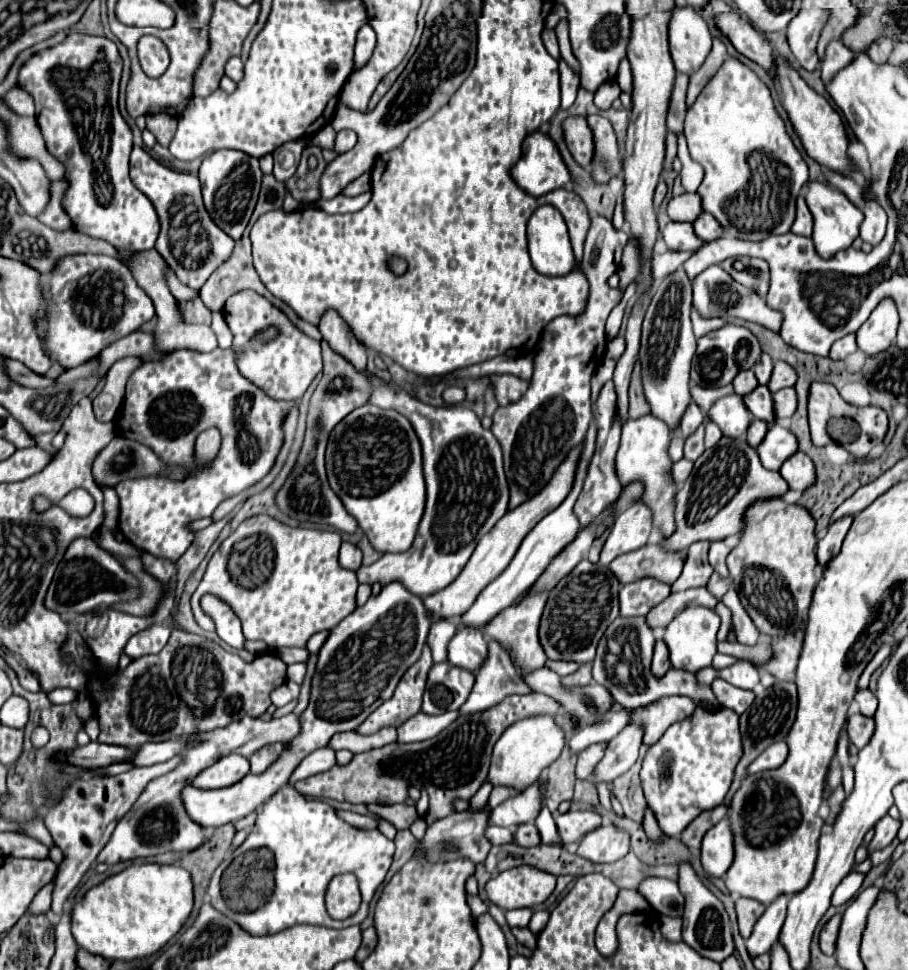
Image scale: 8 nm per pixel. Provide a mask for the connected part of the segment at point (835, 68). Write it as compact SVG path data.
M833 40L827 46L825 60L821 62L821 78L831 80L831 76L835 72L839 72L839 68L845 68L853 58L855 58L855 54L841 40Z

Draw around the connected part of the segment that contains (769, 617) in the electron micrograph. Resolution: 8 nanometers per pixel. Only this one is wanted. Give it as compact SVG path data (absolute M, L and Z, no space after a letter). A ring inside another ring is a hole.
M779 496L779 500L755 500L747 508L741 540L729 552L727 566L741 604L761 634L779 638L795 632L807 618L813 588L819 582L815 546L815 520L803 506L787 504Z

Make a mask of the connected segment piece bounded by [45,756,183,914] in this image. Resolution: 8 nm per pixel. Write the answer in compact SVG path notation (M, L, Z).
M175 756L163 764L155 766L145 766L145 768L133 768L125 774L119 776L109 776L109 778L87 778L87 780L77 780L61 798L57 806L51 806L45 814L45 826L51 832L55 844L65 852L65 860L59 866L55 890L53 890L53 904L51 912L61 914L63 904L67 898L75 892L79 882L83 880L85 872L91 868L93 860L99 856L99 852L105 848L107 840L111 838L117 822L131 810L139 794L143 792L145 784L151 780L165 776L173 768L179 766L183 758Z

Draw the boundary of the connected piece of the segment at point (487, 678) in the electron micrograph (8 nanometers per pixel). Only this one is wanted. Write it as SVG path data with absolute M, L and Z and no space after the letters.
M489 642L489 658L477 672L471 696L467 698L467 704L463 704L463 708L459 710L459 716L485 712L487 708L493 708L507 696L527 692L531 692L531 688L523 684L519 674L515 672L509 654L503 652L501 644Z

